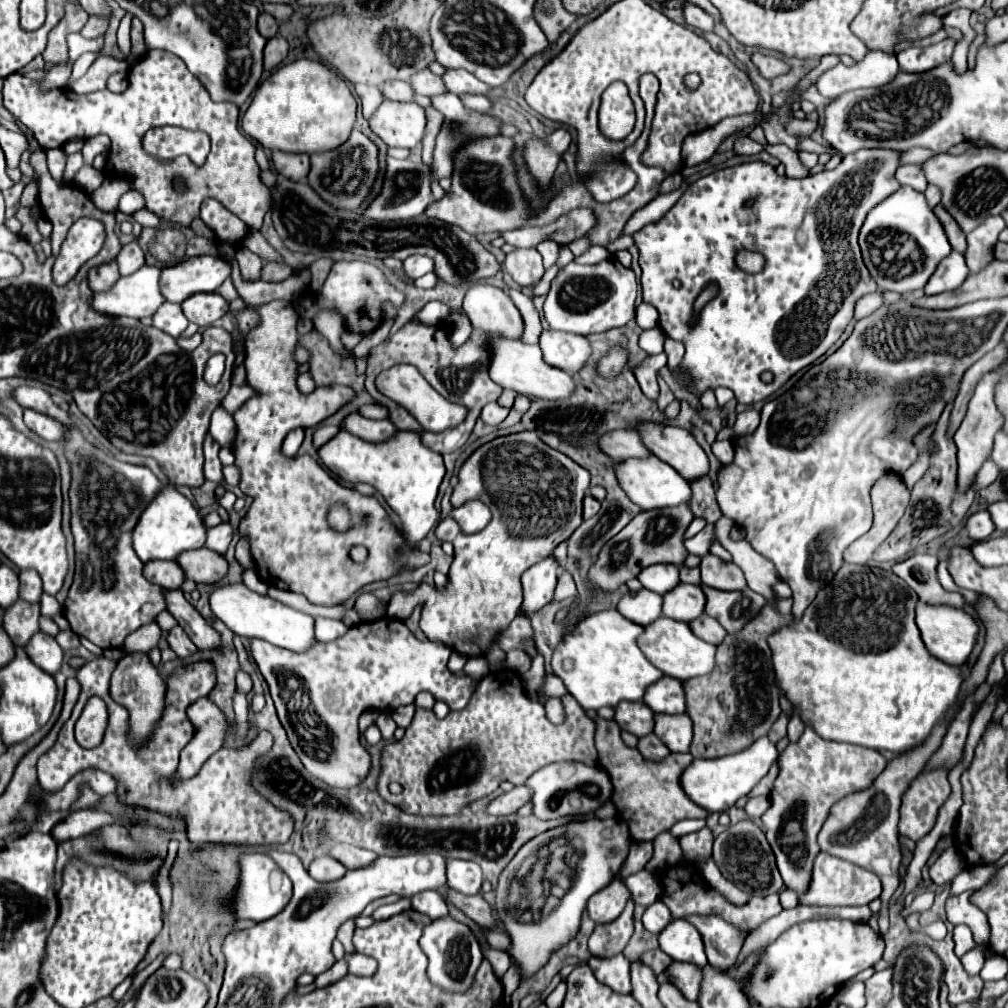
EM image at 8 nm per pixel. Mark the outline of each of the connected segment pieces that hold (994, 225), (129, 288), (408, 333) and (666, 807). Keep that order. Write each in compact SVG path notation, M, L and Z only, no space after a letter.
M990 216L982 224L978 224L968 234L968 250L966 250L966 264L970 268L970 274L976 274L986 264L992 262L992 246L998 242L998 234L1006 228L1002 216Z
M142 266L130 276L118 278L108 292L94 292L92 304L96 312L108 316L144 318L152 316L154 310L164 302L158 286L160 268Z
M410 320L396 334L386 338L382 344L370 348L368 366L366 366L366 390L376 400L376 404L388 408L388 420L398 430L418 430L418 422L402 406L398 406L396 402L392 402L384 394L380 394L376 390L376 386L374 386L374 378L382 370L388 370L388 368L392 368L396 364L412 364L412 366L416 366L420 370L420 374L428 380L428 384L436 392L440 392L448 402L460 404L460 406L464 406L468 410L464 422L458 424L456 428L448 428L448 430L444 430L440 434L430 434L430 432L422 434L422 440L424 440L426 448L430 448L430 450L434 450L438 454L450 454L450 452L454 452L454 450L458 450L460 446L466 444L466 440L470 438L472 428L474 428L476 418L480 416L482 408L488 402L496 402L498 396L502 394L502 388L496 386L488 376L488 366L490 366L490 354L488 354L488 346L486 346L488 336L490 334L486 334L486 332L474 332L464 346L460 346L458 350L452 350L450 342L448 342L446 328L424 326L424 324L416 322L416 320Z
M594 718L596 724L596 750L600 766L608 772L612 782L612 800L618 806L620 816L628 822L634 840L654 840L660 832L670 830L684 818L706 818L708 812L696 806L680 788L682 770L694 760L692 754L668 754L660 762L644 760L636 748L628 748L620 738L620 728L614 720Z

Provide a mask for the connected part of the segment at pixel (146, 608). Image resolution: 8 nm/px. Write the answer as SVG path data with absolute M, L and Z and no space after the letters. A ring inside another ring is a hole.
M22 386L14 390L14 398L22 408L36 410L68 426L64 434L64 456L72 470L70 528L76 550L76 572L64 602L64 616L78 636L88 638L102 650L122 648L122 642L130 632L150 624L154 616L166 608L166 602L162 602L162 588L144 578L144 564L134 554L130 538L134 522L138 522L142 510L162 488L162 482L146 470L146 466L120 462L92 446L70 414L60 410L46 390Z

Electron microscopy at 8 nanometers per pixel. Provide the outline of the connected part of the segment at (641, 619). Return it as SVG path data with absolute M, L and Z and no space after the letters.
M640 588L638 592L624 594L622 600L618 602L618 610L628 620L640 626L648 626L650 622L662 616L662 596L652 590Z

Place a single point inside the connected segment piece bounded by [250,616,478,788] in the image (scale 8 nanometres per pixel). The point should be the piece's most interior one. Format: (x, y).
(319, 694)

